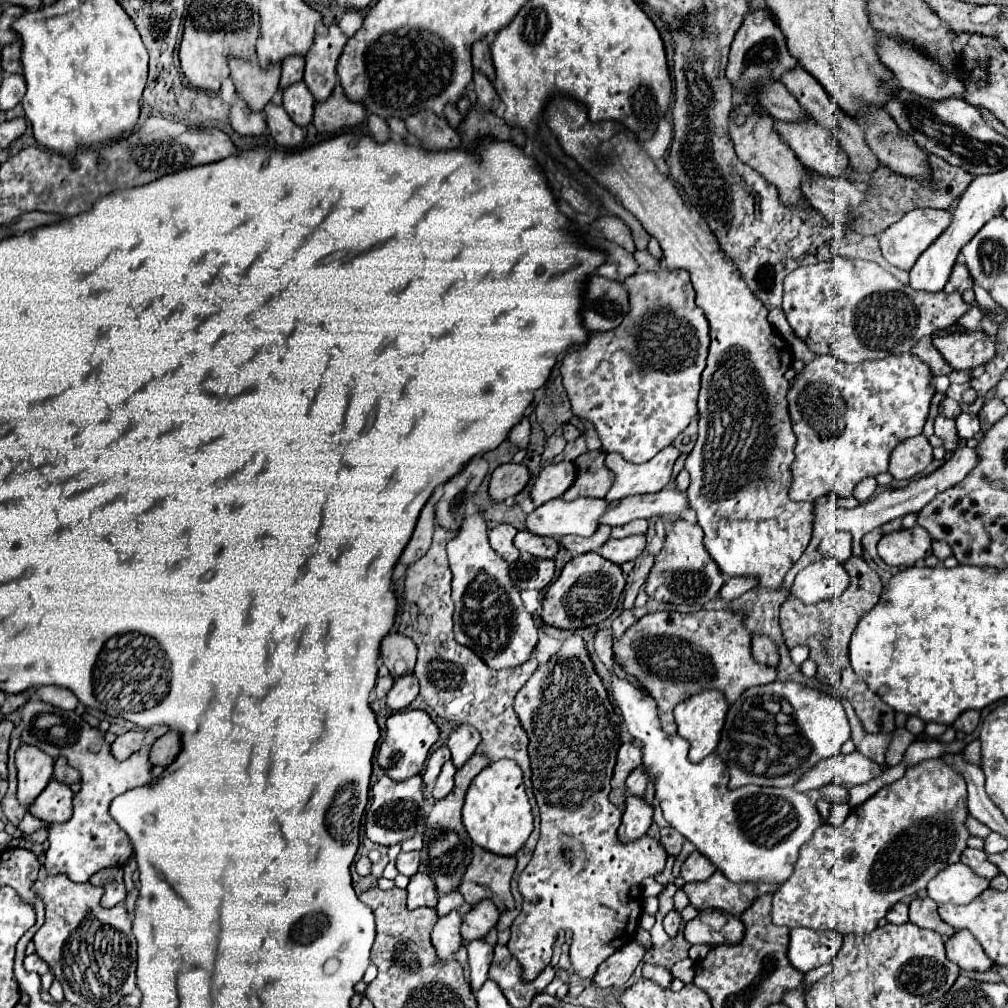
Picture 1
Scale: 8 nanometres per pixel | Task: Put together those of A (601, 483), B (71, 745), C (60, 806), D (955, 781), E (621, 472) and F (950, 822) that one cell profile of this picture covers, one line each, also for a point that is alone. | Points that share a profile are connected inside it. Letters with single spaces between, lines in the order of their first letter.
A
B
C
D F
E

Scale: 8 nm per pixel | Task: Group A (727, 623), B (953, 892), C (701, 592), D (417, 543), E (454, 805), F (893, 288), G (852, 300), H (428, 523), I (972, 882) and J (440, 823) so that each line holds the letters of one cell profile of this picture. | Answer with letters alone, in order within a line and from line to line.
A
B I
C
D H
E J
F G

